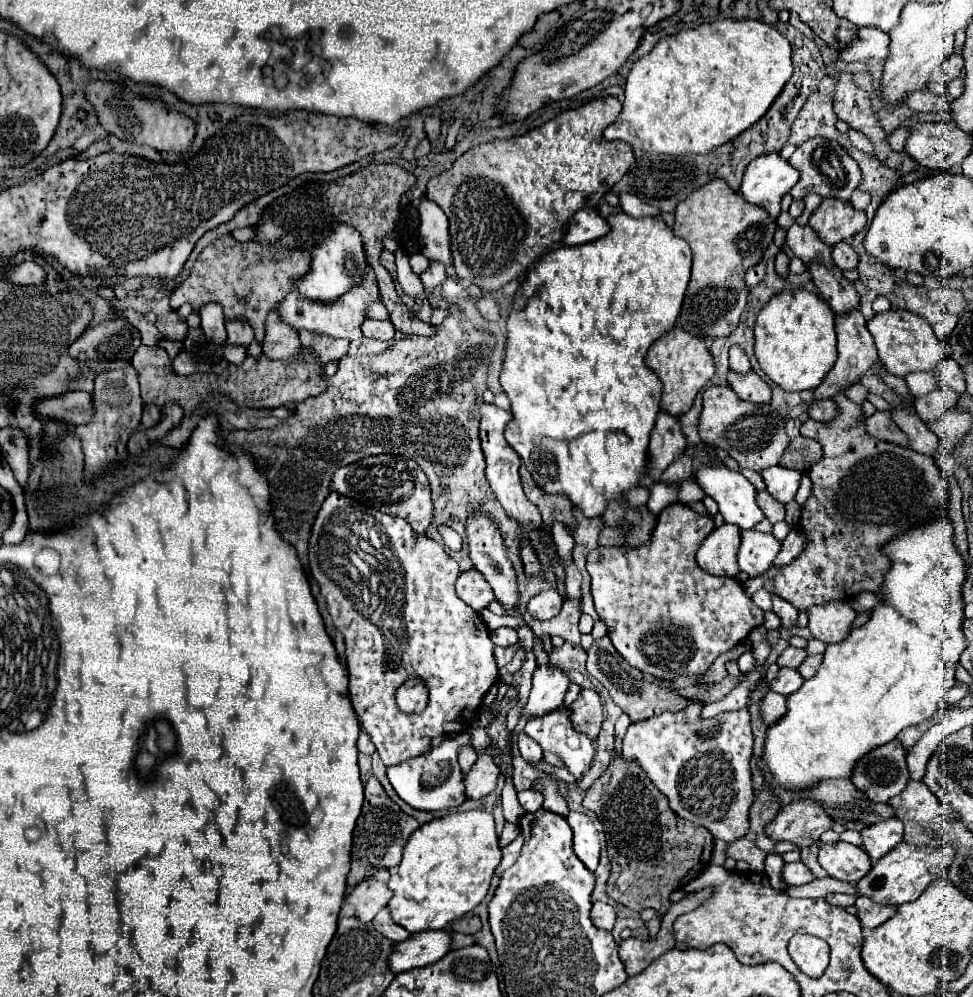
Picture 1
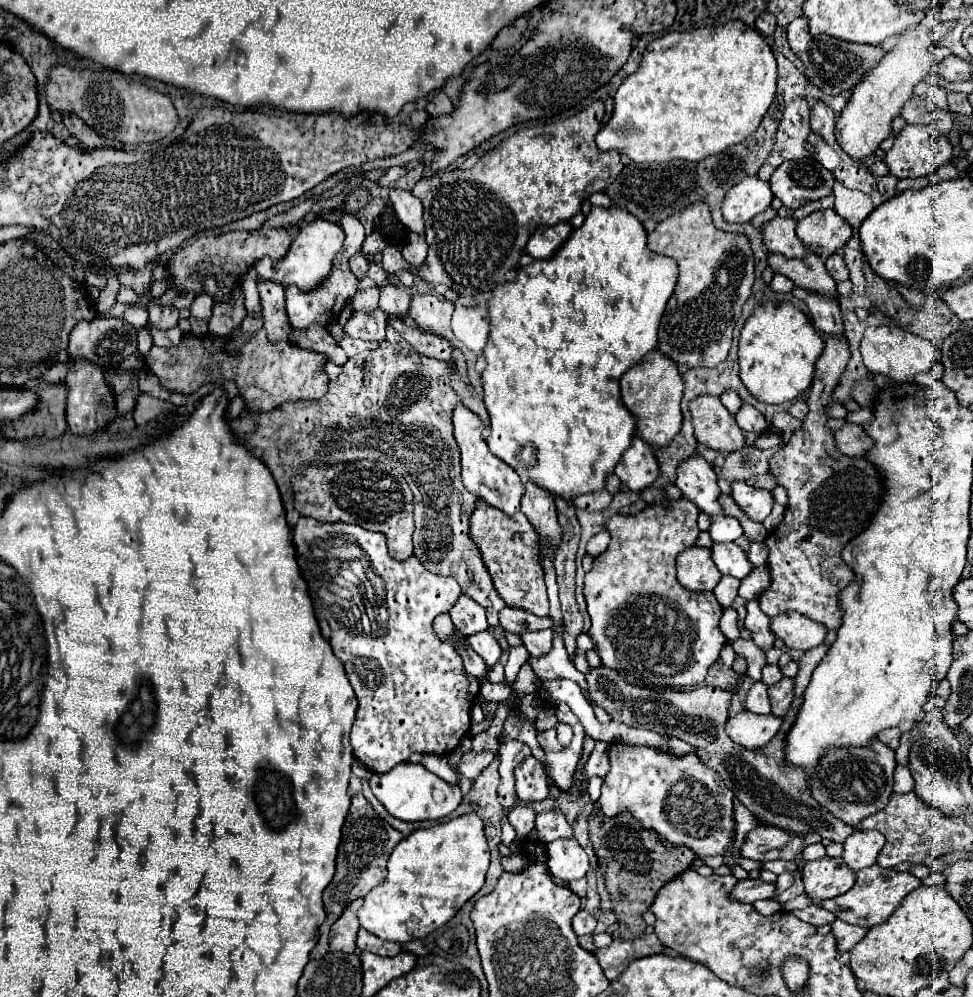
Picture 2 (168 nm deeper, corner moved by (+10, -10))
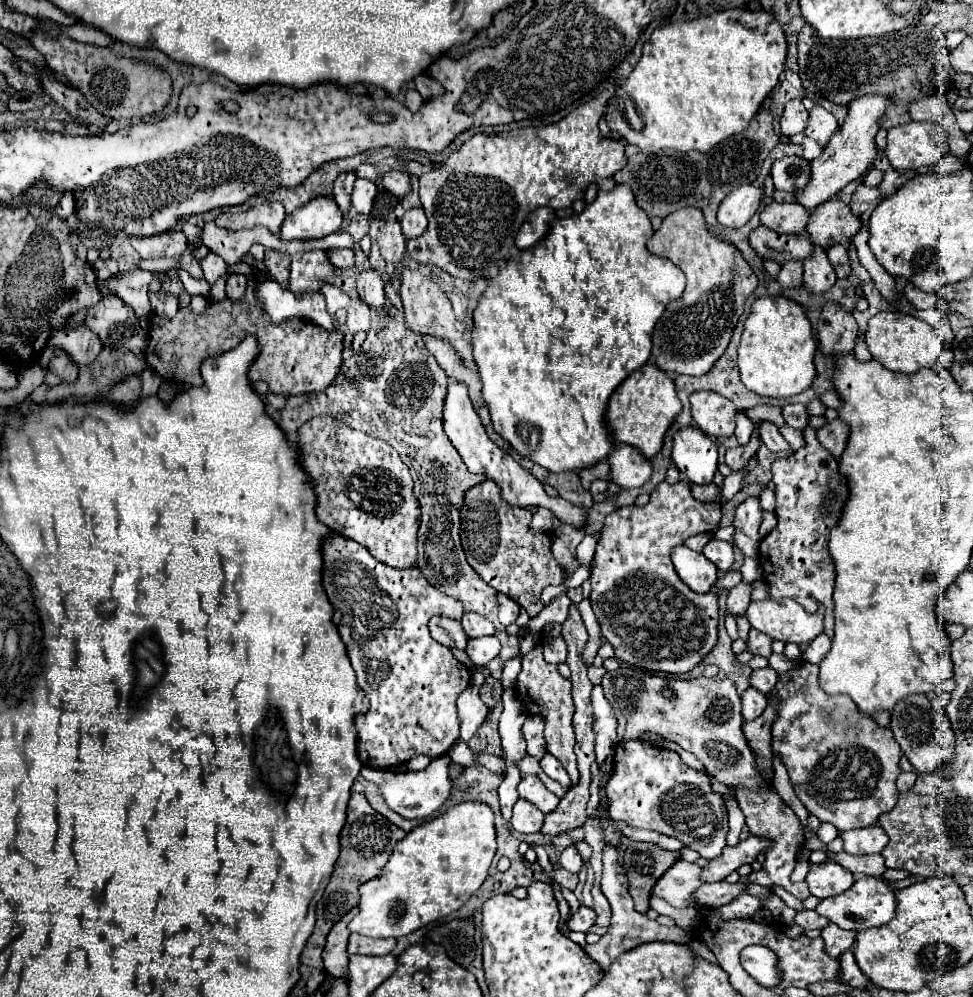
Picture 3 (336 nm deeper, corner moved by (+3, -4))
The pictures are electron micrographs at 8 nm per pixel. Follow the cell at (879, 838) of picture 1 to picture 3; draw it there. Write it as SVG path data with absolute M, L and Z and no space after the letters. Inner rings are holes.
M880 826L848 830L848 832L842 832L840 838L844 840L844 850L854 856L880 854L888 844L888 836Z

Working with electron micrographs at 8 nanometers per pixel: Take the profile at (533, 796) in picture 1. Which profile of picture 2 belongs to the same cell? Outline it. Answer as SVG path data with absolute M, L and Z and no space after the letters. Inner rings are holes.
M515 806L509 814L507 820L511 822L511 826L515 828L515 832L525 838L533 828L535 828L535 810L529 806Z

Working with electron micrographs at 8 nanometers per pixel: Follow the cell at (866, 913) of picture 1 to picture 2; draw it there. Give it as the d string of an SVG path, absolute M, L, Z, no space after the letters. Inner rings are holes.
M835 920L831 924L831 934L837 938L837 948L839 952L845 952L845 950L851 950L865 934L867 934L869 928L861 928L857 924L845 924L841 920Z

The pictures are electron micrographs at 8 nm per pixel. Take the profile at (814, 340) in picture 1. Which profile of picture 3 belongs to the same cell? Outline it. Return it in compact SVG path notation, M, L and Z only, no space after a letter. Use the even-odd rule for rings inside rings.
M762 296L752 302L736 360L740 368L740 380L748 390L770 398L788 398L772 394L804 392L806 388L810 388L816 376L814 354L816 342L812 338L812 326L806 310L798 302L782 296Z

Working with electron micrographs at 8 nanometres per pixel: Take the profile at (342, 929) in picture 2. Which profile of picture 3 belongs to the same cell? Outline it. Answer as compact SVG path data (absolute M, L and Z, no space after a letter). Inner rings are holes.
M348 918L340 920L336 926L332 926L328 938L326 938L326 950L322 952L322 960L324 960L324 968L328 970L330 976L334 978L342 978L346 976L346 968L348 968Z

